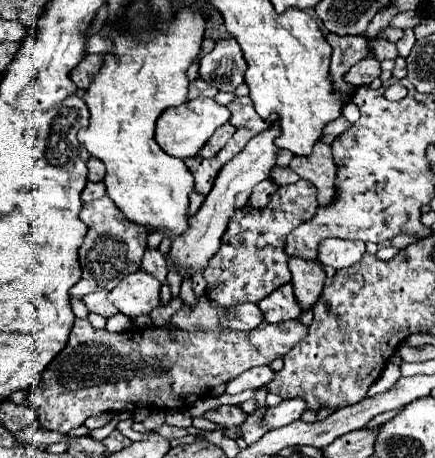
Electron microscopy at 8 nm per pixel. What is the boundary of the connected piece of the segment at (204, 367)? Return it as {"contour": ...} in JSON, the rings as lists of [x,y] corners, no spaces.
{"contour":[[[76,319],[74,321],[74,327],[72,327],[72,333],[70,333],[70,339],[68,339],[68,345],[56,355],[56,359],[46,367],[40,383],[36,387],[30,389],[30,403],[32,407],[36,409],[38,413],[38,419],[42,423],[44,429],[50,429],[50,431],[60,431],[60,433],[68,433],[72,431],[74,427],[80,427],[84,425],[84,421],[90,417],[90,415],[100,415],[100,413],[116,413],[116,411],[140,411],[142,407],[148,409],[148,411],[180,411],[180,409],[188,409],[198,397],[204,397],[206,391],[210,391],[212,387],[216,385],[222,385],[222,383],[228,383],[230,379],[238,377],[240,373],[256,367],[256,365],[270,365],[274,359],[280,359],[284,357],[298,341],[302,341],[306,337],[306,327],[300,325],[298,321],[284,321],[284,323],[278,323],[278,325],[268,325],[266,321],[260,323],[256,329],[252,331],[196,331],[196,333],[188,333],[188,331],[176,331],[176,329],[166,329],[166,327],[148,327],[148,329],[132,329],[132,333],[110,333],[106,329],[94,329],[90,325],[88,319]]]}

